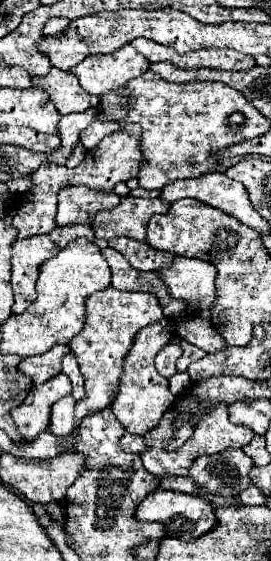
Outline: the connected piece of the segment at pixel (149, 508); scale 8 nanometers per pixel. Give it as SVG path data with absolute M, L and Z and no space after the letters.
M156 489L152 493L148 493L144 497L144 501L140 501L140 505L136 507L136 519L138 521L156 521L156 523L164 523L166 535L168 537L176 537L182 541L192 541L204 533L208 533L208 529L216 523L212 505L198 497L198 495L184 495L184 493L176 493L176 491L162 491Z

